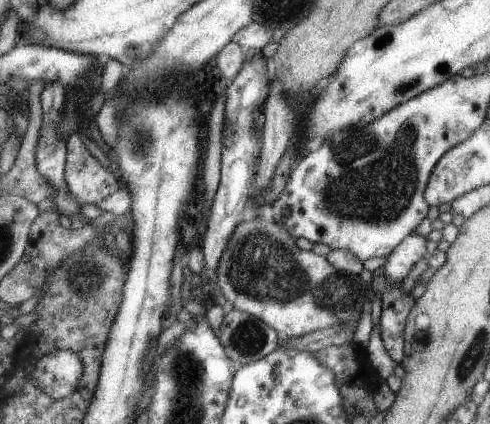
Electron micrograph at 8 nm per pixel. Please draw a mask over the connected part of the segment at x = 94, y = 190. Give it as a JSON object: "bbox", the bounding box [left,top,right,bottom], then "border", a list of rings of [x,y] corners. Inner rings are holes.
{"bbox":[63,133,121,204],"border":[[[72,133],[65,142],[65,167],[63,170],[69,194],[77,198],[78,204],[96,204],[102,197],[115,191],[121,184],[116,173],[106,170],[84,146],[82,138]]]}

